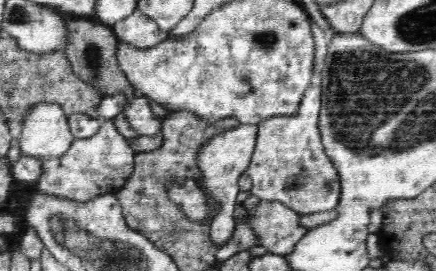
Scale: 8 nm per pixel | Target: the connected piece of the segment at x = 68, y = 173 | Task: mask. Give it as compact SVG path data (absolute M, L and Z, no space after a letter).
M105 119L96 135L85 139L75 139L70 148L58 158L41 160L42 172L35 184L36 190L78 202L92 200L98 195L116 194L133 171L135 155L136 152L129 147L126 137L118 132L113 119Z

